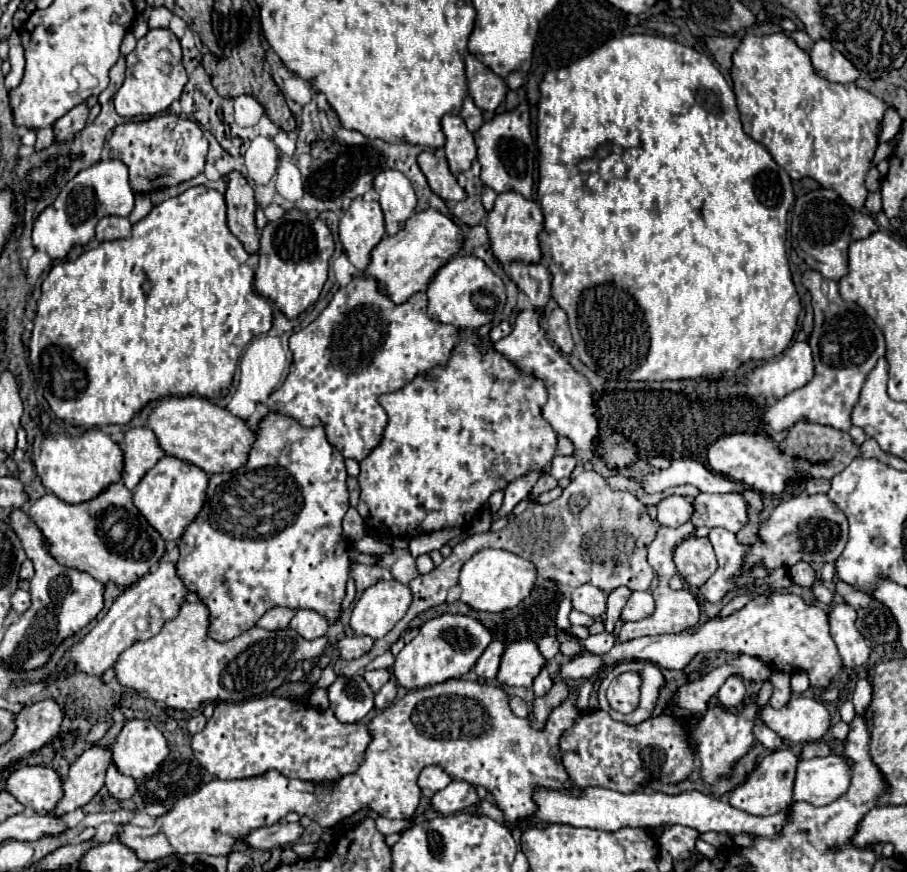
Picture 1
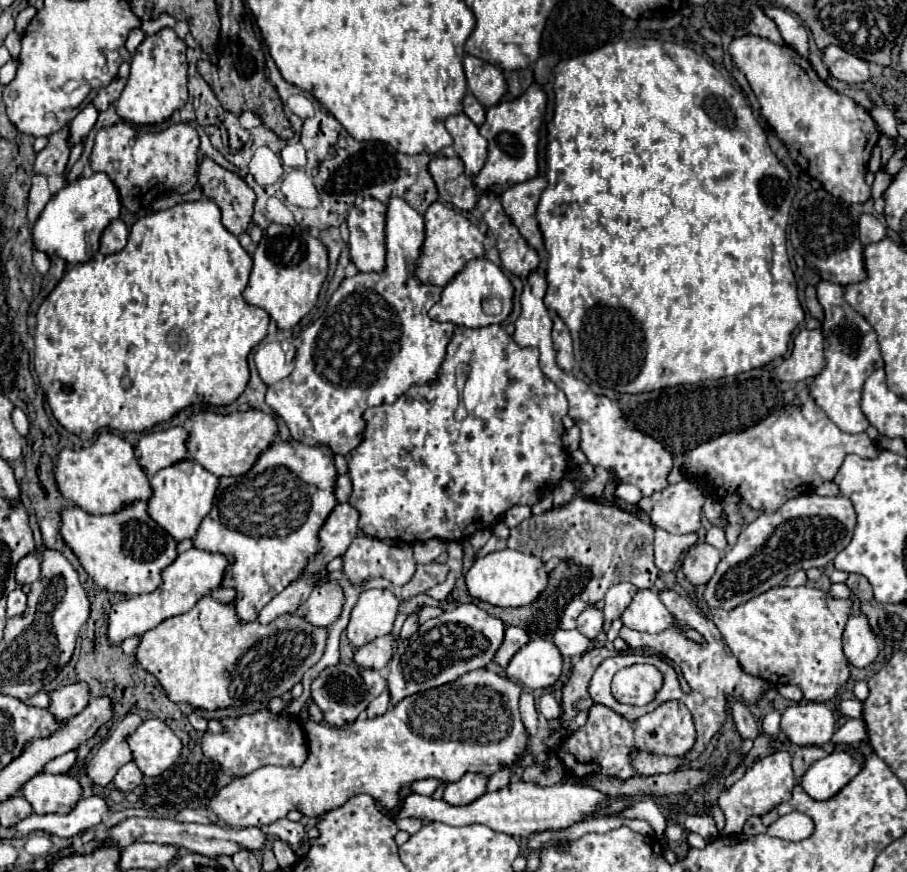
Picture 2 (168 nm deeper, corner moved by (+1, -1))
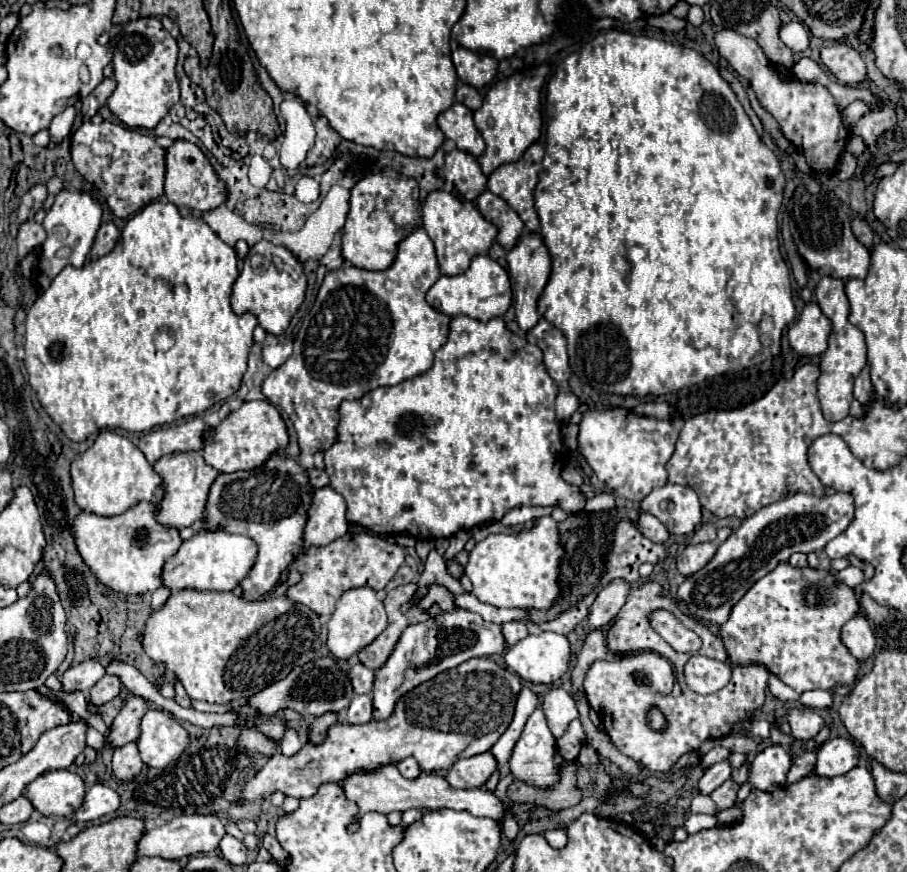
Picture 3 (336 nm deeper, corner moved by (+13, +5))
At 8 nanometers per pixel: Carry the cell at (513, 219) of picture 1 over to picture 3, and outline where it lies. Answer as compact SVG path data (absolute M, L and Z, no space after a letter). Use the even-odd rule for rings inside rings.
M539 143L531 145L517 163L501 165L493 171L487 181L487 189L503 197L511 209L515 209L525 223L529 233L539 231L539 217L533 207L533 189L537 185L537 175L541 169L543 147Z

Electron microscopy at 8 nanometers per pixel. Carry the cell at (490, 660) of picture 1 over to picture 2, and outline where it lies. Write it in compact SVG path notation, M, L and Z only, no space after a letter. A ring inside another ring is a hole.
M507 627L505 629L505 639L503 645L499 647L497 655L495 655L495 663L499 663L501 667L507 667L507 663L511 661L511 657L529 643L529 633L521 627Z

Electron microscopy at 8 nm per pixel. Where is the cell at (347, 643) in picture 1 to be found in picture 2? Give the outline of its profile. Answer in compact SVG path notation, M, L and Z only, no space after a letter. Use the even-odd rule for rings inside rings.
M393 635L379 637L355 651L355 663L365 669L381 671L391 661L395 647L397 647L397 639Z

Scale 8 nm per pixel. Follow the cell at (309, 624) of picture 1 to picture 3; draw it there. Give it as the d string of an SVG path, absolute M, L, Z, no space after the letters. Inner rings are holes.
M347 533L339 539L335 539L331 545L325 545L325 547L311 547L307 549L305 555L301 555L295 563L297 563L297 569L303 573L303 579L289 587L287 589L287 597L295 603L301 603L301 605L307 605L311 611L315 611L317 615L333 615L335 611L335 603L337 599L347 591L347 589L353 589L353 587L365 587L369 585L371 589L379 591L383 589L391 579L393 575L397 573L397 569L401 567L401 563L405 561L405 549L399 547L397 543L389 543L377 535L371 535L371 533Z

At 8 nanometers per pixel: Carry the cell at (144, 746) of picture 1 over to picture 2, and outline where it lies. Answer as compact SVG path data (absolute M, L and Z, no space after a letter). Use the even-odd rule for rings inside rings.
M147 719L129 739L133 761L143 775L157 777L167 771L181 755L181 739L161 719Z

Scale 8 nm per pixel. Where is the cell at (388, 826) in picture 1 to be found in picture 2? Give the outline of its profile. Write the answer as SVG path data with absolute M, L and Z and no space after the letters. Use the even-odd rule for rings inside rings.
M399 819L397 821L397 827L413 835L413 833L417 833L423 827L423 821L421 819Z

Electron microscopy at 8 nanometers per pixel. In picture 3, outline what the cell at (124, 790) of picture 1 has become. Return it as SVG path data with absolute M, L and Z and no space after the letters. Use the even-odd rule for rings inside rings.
M127 743L113 753L113 777L121 781L131 781L143 767L143 761L139 757L137 745Z

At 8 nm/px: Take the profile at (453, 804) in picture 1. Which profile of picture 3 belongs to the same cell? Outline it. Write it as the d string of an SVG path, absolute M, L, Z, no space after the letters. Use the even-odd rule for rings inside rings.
M487 751L469 759L459 759L447 773L447 781L455 789L471 789L487 783L491 773L497 769L495 757Z

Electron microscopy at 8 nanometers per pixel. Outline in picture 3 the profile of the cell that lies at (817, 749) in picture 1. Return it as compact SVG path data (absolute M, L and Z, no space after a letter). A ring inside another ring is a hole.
M801 751L793 757L793 765L787 773L787 783L799 781L803 777L807 777L815 767L815 753L813 751Z

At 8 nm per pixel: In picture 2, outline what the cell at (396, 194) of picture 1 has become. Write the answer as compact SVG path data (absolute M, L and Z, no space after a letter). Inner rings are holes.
M391 197L389 199L389 205L387 205L387 227L385 227L385 233L387 233L387 267L385 267L385 271L383 273L357 273L355 277L347 277L347 279L341 281L339 289L329 299L325 313L295 339L297 357L295 357L295 369L293 369L293 373L287 379L271 385L267 389L267 397L265 397L267 405L279 417L283 417L283 421L289 425L293 439L301 441L303 445L311 445L311 447L315 447L315 445L327 445L335 455L349 455L363 441L363 427L365 427L363 413L365 413L365 409L375 407L375 405L381 405L381 403L387 403L387 401L397 401L409 387L413 387L413 385L425 385L425 383L431 383L431 381L437 379L437 373L439 373L441 363L443 363L445 353L447 353L447 343L449 343L449 339L453 335L453 329L455 329L453 323L439 323L439 321L429 319L427 313L439 301L441 287L429 285L429 283L421 283L415 277L415 263L417 263L419 255L421 255L421 247L423 247L423 241L425 241L425 221L423 221L423 215L419 215L415 209L411 209L405 203L405 199Z

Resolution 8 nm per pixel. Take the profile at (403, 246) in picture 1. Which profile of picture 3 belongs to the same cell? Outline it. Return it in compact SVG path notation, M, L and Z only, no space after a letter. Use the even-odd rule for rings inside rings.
M433 191L427 195L423 203L423 227L435 245L439 271L443 275L463 273L475 255L489 251L497 235L497 227L477 211L475 203L461 203L447 191Z

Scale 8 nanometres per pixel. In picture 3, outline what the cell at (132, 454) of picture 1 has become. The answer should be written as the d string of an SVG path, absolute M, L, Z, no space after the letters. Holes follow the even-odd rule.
M199 417L189 419L181 425L161 427L149 431L139 437L139 449L147 457L149 463L155 463L159 457L179 451L193 451L203 447L203 437L209 433L209 425L205 425Z

